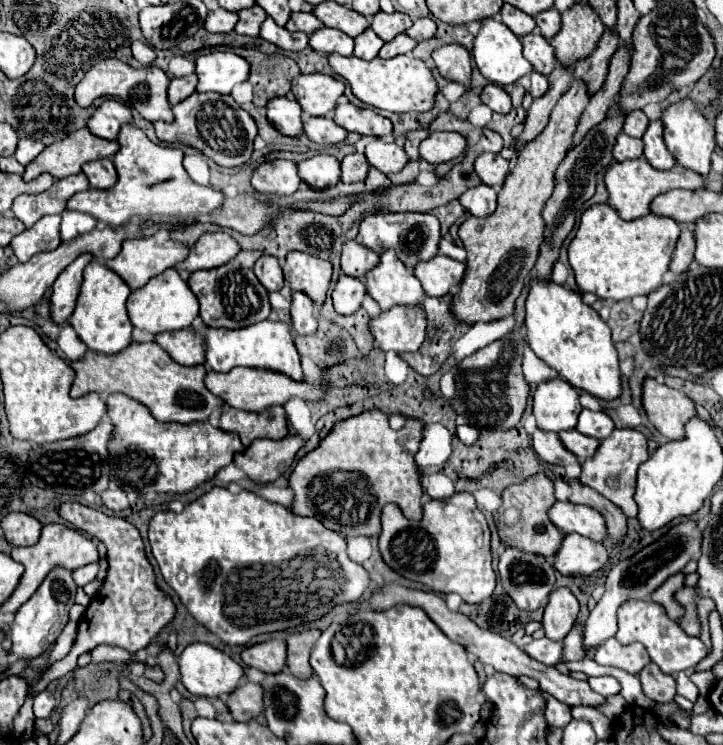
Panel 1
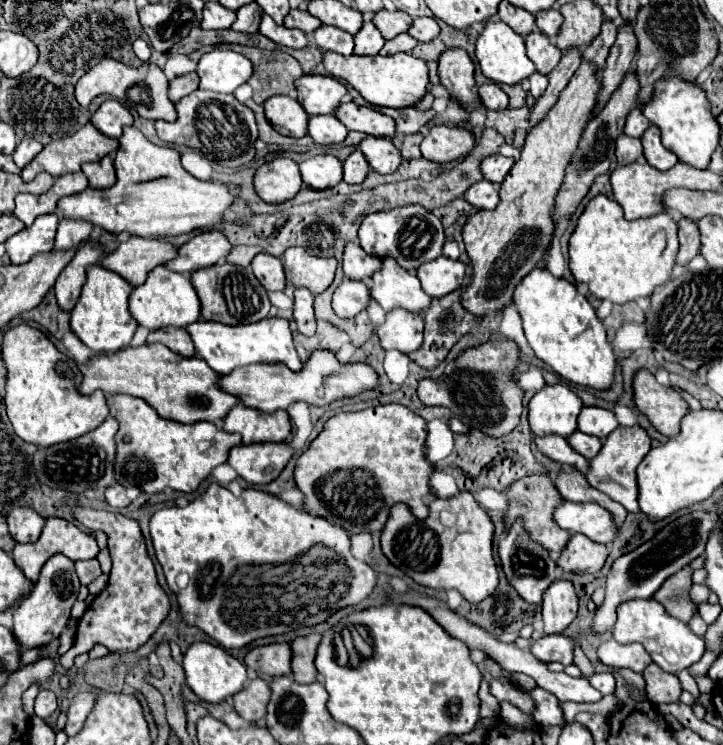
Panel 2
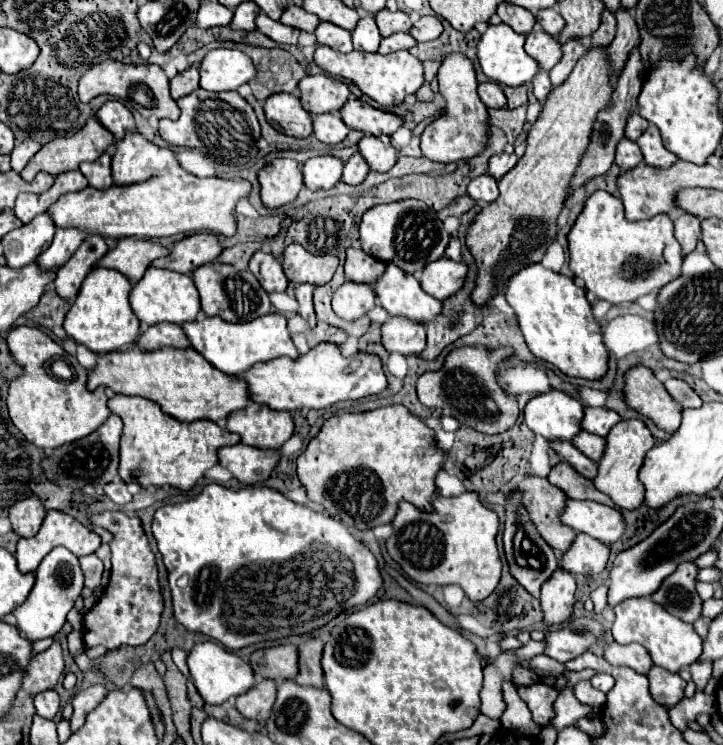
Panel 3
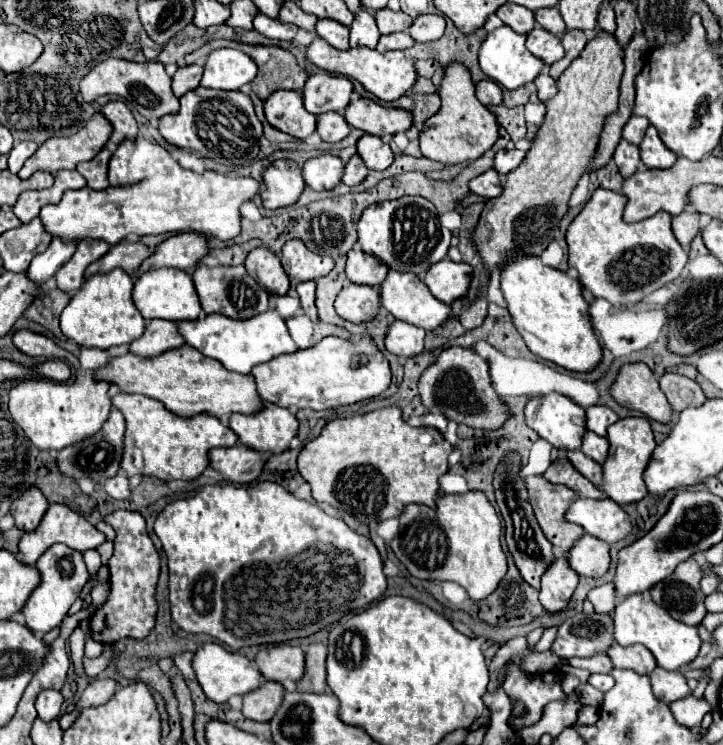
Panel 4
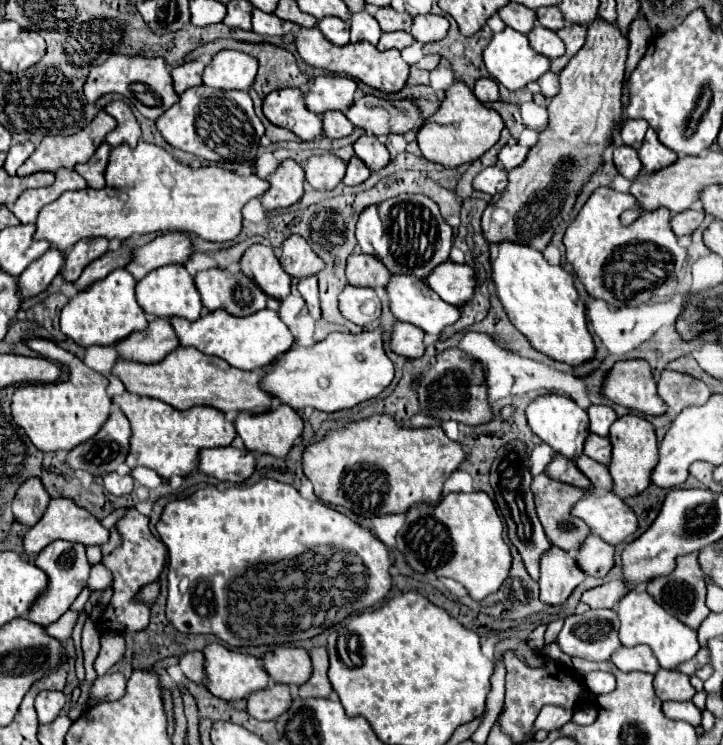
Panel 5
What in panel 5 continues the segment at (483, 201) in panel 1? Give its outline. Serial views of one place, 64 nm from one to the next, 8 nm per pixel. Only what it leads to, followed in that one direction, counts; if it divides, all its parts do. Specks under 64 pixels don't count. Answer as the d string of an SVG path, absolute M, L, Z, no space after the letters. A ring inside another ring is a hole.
M492 166L492 168L486 168L484 172L480 172L474 182L472 182L474 190L480 190L480 192L486 192L490 196L502 192L506 188L506 172L500 170L498 166Z

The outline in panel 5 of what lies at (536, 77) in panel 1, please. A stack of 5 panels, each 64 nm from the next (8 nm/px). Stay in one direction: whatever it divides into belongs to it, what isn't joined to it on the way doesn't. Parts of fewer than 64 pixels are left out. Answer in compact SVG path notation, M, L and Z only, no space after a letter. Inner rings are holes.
M546 72L546 74L542 74L538 80L536 80L538 84L540 84L540 90L542 90L542 96L544 98L554 98L556 94L558 94L558 76L556 74L552 74L552 72Z

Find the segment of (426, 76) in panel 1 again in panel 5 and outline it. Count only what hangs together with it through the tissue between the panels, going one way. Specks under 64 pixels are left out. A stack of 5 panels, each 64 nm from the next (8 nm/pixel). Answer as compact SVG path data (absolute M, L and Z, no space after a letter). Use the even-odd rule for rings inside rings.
M302 28L300 34L296 36L296 46L298 52L302 56L302 60L308 66L314 68L322 68L328 70L332 74L340 74L340 76L350 76L354 80L360 80L384 94L390 92L400 92L410 76L410 66L402 60L398 50L386 50L386 52L378 52L376 46L372 44L346 44L344 48L336 48L332 42L324 40L322 32L318 28Z

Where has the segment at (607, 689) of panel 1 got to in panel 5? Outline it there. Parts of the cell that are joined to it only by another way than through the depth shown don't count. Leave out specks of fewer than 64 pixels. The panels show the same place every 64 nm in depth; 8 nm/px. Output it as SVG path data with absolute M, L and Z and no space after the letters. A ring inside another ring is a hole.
M590 672L584 676L584 684L588 686L588 690L592 690L594 694L606 694L614 690L614 676L610 672Z

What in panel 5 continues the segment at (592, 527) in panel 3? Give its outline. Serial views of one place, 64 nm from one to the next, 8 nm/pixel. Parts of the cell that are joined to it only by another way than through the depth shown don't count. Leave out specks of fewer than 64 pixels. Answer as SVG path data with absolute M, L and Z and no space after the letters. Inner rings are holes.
M612 492L586 494L572 508L572 516L584 520L592 534L612 546L636 532L636 514L624 504L624 500L612 496Z

